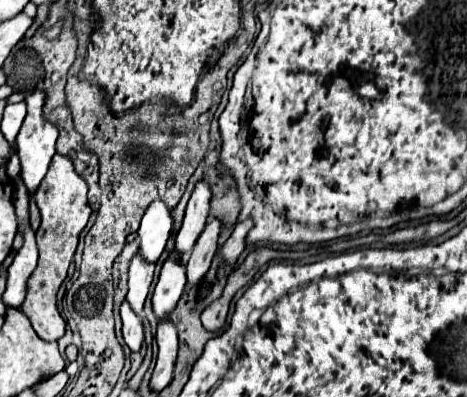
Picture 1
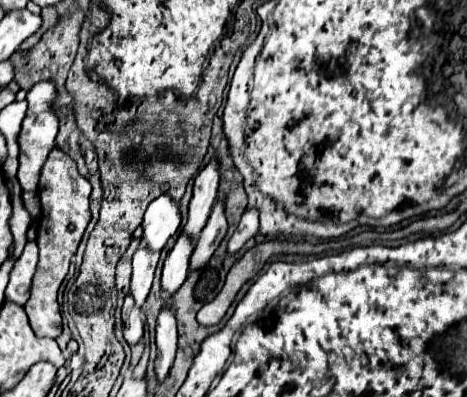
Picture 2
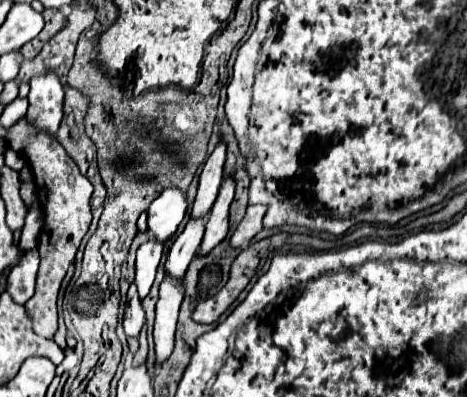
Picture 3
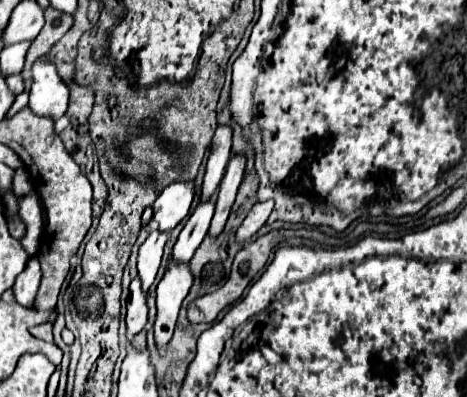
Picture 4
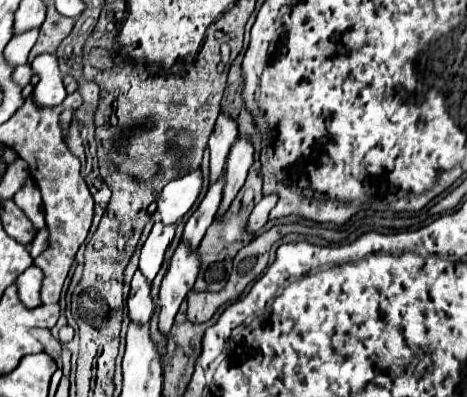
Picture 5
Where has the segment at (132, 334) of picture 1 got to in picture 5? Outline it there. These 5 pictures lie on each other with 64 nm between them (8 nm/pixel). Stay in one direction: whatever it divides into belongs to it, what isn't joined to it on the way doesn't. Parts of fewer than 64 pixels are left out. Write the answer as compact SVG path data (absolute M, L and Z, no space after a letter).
M136 272L128 296L128 318L130 322L136 324L148 324L152 312L154 312L154 302L150 296L150 284L140 272Z

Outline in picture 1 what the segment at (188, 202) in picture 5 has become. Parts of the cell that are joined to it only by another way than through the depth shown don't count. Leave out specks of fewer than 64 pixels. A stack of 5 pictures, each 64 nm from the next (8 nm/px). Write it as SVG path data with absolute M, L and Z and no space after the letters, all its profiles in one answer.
M152 202L148 210L142 216L142 224L138 228L138 252L148 260L148 264L154 264L170 236L172 230L172 216L164 202Z

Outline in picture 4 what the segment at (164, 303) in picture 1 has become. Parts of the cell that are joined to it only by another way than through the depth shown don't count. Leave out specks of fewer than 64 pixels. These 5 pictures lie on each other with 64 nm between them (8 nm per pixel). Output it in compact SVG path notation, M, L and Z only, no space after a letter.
M212 198L206 204L200 204L192 212L192 216L188 218L186 226L182 228L182 232L180 232L180 236L174 244L174 250L172 250L174 262L188 264L192 260L196 248L202 244L202 240L208 232L208 226L210 226L210 220L212 220L212 214L214 214L214 202L216 202L216 198Z

